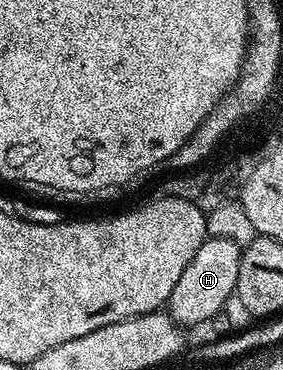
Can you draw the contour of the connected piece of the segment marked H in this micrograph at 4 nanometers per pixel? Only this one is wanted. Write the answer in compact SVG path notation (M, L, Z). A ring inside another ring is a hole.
M207 236L206 242L192 255L192 263L184 267L184 275L180 275L176 287L172 287L172 295L168 302L168 312L179 326L205 326L213 317L227 308L226 300L235 296L240 275L240 259L243 246L232 239Z

